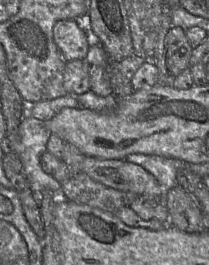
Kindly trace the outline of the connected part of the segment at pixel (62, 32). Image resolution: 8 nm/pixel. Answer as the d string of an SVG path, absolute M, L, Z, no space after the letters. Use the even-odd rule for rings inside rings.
M75 20L58 21L53 28L53 38L66 61L85 59L90 47L99 44L93 34L89 40Z

